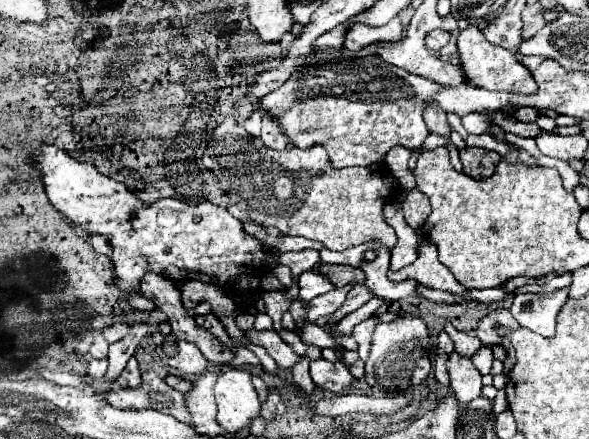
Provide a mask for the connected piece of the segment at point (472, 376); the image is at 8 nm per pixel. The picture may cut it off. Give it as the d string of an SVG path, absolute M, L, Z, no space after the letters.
M452 352L448 358L448 374L450 374L450 386L454 388L462 404L468 404L474 398L482 396L482 374L474 368L470 358Z

